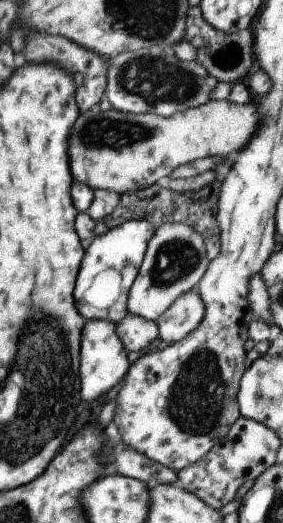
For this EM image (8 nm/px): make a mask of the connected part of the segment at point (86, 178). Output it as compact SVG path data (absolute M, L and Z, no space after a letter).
M254 98L242 105L232 104L226 99L210 101L198 108L176 112L168 118L150 113L135 115L114 108L103 111L98 104L86 112L80 112L76 118L72 134L68 138L70 168L76 182L86 184L94 190L104 189L119 195L138 192L153 184L165 182L169 174L180 165L190 164L201 158L225 159L232 152L240 152L256 134L258 120L260 116Z

